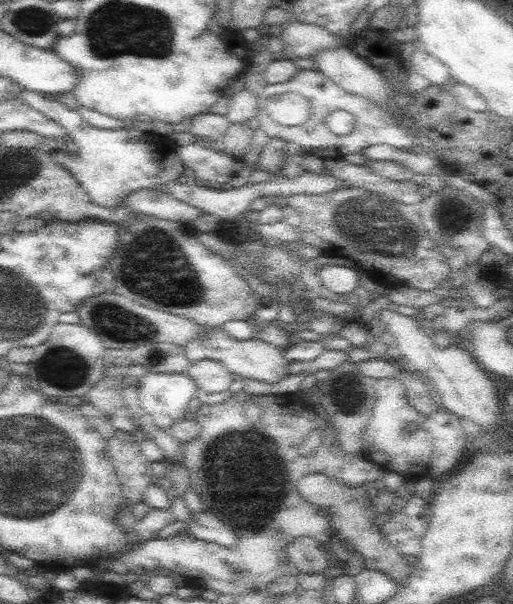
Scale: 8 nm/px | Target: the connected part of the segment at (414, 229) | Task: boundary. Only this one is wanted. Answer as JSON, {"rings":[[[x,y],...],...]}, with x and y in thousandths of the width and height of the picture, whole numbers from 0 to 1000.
{"rings":[[[680,308],[645,320],[626,323],[567,323],[561,339],[571,343],[587,359],[587,392],[575,402],[559,404],[571,414],[595,407],[622,411],[630,422],[665,422],[688,430],[706,452],[713,452],[735,470],[747,475],[778,478],[817,478],[844,482],[864,477],[862,469],[875,454],[875,417],[858,411],[834,389],[819,358],[817,341],[768,331],[762,325],[715,316],[706,310]]]}

